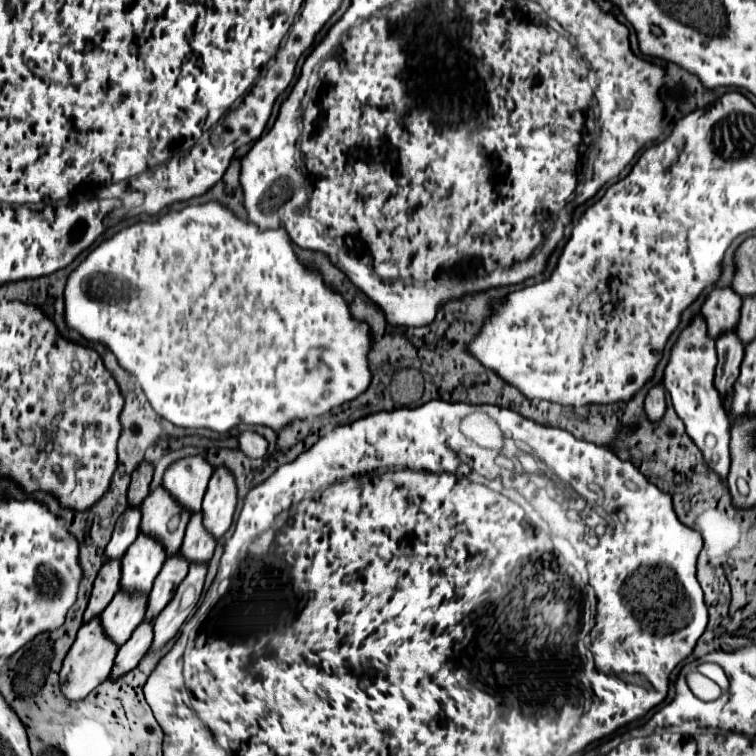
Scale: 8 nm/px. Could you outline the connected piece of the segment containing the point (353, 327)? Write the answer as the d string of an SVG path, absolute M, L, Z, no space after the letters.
M207 202L203 206L187 206L183 210L169 210L152 221L140 221L117 232L113 238L99 244L75 272L71 272L65 286L65 320L71 328L81 332L87 340L105 344L119 360L119 364L131 372L143 386L153 410L183 428L209 428L215 432L227 432L239 424L263 424L279 432L295 418L319 416L329 412L343 402L357 398L369 386L369 364L367 354L371 346L369 326L351 316L347 302L323 284L321 276L307 270L297 262L287 232L281 230L259 230L247 220L239 220L233 212L223 208L219 202Z

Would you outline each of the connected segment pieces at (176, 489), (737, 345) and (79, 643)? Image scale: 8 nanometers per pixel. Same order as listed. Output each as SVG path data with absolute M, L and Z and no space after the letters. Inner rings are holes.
M187 456L165 470L163 486L181 506L191 512L199 512L211 474L213 466L209 466L203 456Z
M727 330L717 338L717 354L719 354L719 364L715 372L715 386L721 396L725 396L731 388L733 382L737 380L739 366L743 360L743 342L739 340L735 330Z
M91 618L89 622L85 622L79 632L77 638L71 646L71 650L65 656L63 668L61 668L61 690L69 700L79 700L85 698L93 688L97 688L105 678L109 678L115 654L117 654L119 646L115 642L111 642L105 636L105 630L101 626L101 618Z

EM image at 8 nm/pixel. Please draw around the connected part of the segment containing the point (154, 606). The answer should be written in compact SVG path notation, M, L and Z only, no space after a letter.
M181 552L165 560L161 572L153 582L153 590L149 592L149 606L145 618L149 620L157 618L157 614L169 604L169 598L173 598L173 590L183 582L187 570L189 570L189 562Z

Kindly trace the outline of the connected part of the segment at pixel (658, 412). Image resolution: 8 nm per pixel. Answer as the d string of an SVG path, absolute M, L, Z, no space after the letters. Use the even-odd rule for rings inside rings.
M659 382L659 384L655 384L651 390L649 390L649 394L647 394L647 398L645 398L645 414L647 414L647 418L649 420L659 420L663 414L665 414L665 388L663 388L663 384Z

